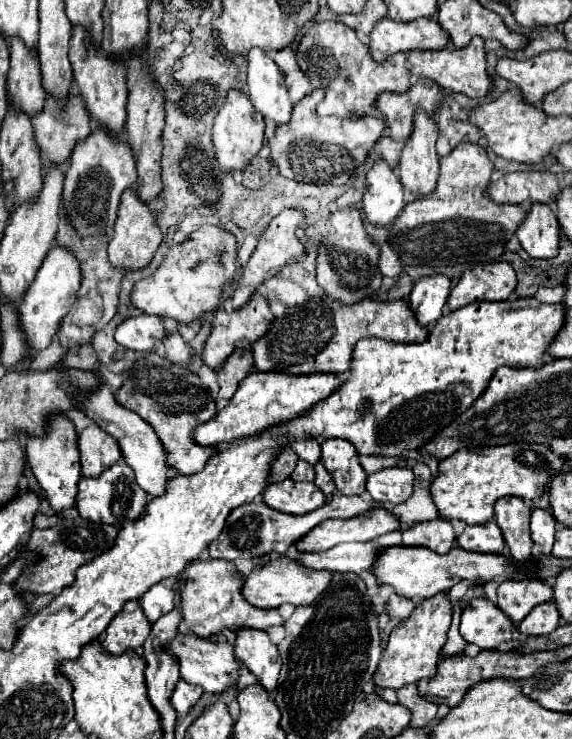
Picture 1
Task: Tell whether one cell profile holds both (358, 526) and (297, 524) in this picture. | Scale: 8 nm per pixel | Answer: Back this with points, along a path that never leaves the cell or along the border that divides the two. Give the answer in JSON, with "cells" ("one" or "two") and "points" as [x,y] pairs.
{"cells":"two","points":[[294,545],[301,537],[309,533],[313,527],[327,519],[352,519],[359,515],[366,515],[377,507],[384,506]]}

